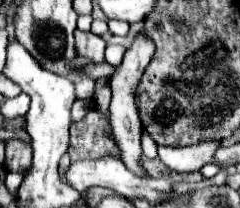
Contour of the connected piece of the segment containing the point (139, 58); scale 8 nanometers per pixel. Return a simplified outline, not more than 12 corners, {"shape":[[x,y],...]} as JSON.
{"shape":[[136,35],[112,75],[110,125],[124,165],[140,165],[136,87],[154,43]]}

